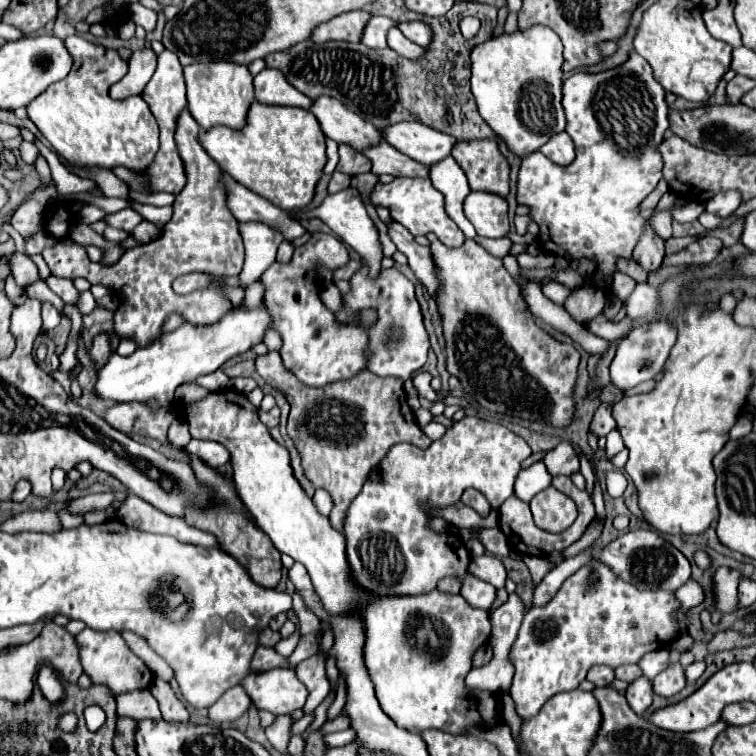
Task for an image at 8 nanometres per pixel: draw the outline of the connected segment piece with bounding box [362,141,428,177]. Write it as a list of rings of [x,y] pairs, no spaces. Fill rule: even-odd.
[[[386,141],[364,149],[362,155],[368,157],[368,161],[372,163],[372,173],[376,177],[380,177],[384,173],[390,173],[390,175],[396,175],[396,177],[404,177],[404,175],[408,175],[408,177],[428,177],[426,165],[416,163],[414,159],[396,151]]]

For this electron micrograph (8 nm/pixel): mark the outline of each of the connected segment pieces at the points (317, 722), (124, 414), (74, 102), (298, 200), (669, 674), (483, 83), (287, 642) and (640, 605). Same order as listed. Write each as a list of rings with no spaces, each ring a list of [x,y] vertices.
[[[336,692],[330,693],[329,696],[327,696],[326,699],[324,699],[324,701],[315,709],[315,711],[314,711],[315,719],[314,719],[313,723],[310,725],[309,728],[307,728],[302,733],[305,744],[307,744],[309,735],[313,731],[320,728],[326,722],[327,709],[332,704],[333,700],[335,699],[335,696],[336,696]]]
[[[122,403],[122,405],[114,405],[108,409],[106,413],[106,421],[110,425],[116,425],[116,429],[122,431],[136,431],[142,435],[148,435],[152,439],[158,439],[160,443],[168,443],[166,441],[166,433],[170,423],[174,421],[176,413],[170,407],[160,407],[160,411],[156,411],[156,415],[152,415],[152,411],[148,411],[148,407],[144,407],[144,403]]]
[[[78,35],[66,37],[64,47],[72,57],[72,71],[64,81],[48,87],[26,105],[30,121],[48,139],[54,151],[80,167],[98,165],[112,169],[124,165],[132,171],[148,167],[158,151],[154,115],[140,95],[124,101],[114,101],[108,95],[110,85],[128,73],[128,63],[124,63],[114,49],[92,45]]]
[[[254,101],[246,119],[246,127],[240,131],[216,125],[200,133],[200,145],[236,183],[258,193],[276,207],[292,211],[308,205],[326,163],[326,137],[320,131],[316,117],[308,109]]]
[[[672,663],[672,667],[668,667],[668,671],[662,671],[652,681],[652,689],[660,697],[674,697],[676,693],[680,693],[684,689],[684,685],[686,685],[686,679],[684,679],[684,669],[680,663]]]
[[[530,27],[528,31],[516,31],[512,35],[492,37],[488,43],[474,47],[472,51],[472,95],[476,97],[480,117],[490,125],[490,129],[506,143],[506,147],[518,155],[526,157],[538,151],[552,135],[564,131],[566,117],[562,109],[562,47],[558,35],[548,27]]]
[[[296,629],[296,633],[294,633],[290,639],[284,639],[284,641],[280,641],[280,645],[274,645],[274,651],[280,653],[280,655],[284,655],[284,657],[288,657],[288,655],[294,651],[298,639],[300,639],[300,633],[298,633],[298,629]]]
[[[594,559],[580,567],[562,583],[558,593],[546,605],[532,607],[524,615],[522,629],[512,647],[512,663],[516,667],[516,673],[509,691],[510,697],[514,699],[518,717],[526,721],[534,717],[540,707],[556,693],[576,689],[594,665],[608,665],[616,669],[620,665],[638,663],[650,651],[668,647],[668,643],[676,639],[678,631],[686,631],[690,627],[686,611],[680,617],[676,617],[676,611],[682,611],[682,605],[676,599],[674,591],[638,589],[616,577],[610,567],[604,565],[600,559]]]

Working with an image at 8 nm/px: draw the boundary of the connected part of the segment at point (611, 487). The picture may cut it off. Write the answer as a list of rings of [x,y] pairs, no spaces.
[[[616,471],[616,473],[606,473],[606,491],[610,497],[622,497],[626,489],[626,477]]]

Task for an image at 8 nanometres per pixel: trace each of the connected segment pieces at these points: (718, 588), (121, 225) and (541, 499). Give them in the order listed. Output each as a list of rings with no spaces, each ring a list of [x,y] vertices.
[[[720,567],[714,575],[714,591],[716,591],[716,603],[720,613],[732,613],[738,611],[736,605],[736,593],[738,593],[738,571],[728,569],[728,567]]]
[[[124,209],[120,213],[114,213],[114,215],[106,215],[104,219],[110,227],[116,227],[116,229],[124,229],[128,233],[132,233],[132,229],[142,223],[142,215],[136,213],[134,209]]]
[[[548,487],[535,495],[530,502],[530,510],[535,524],[544,531],[564,531],[578,515],[572,499],[564,497],[554,487]]]

